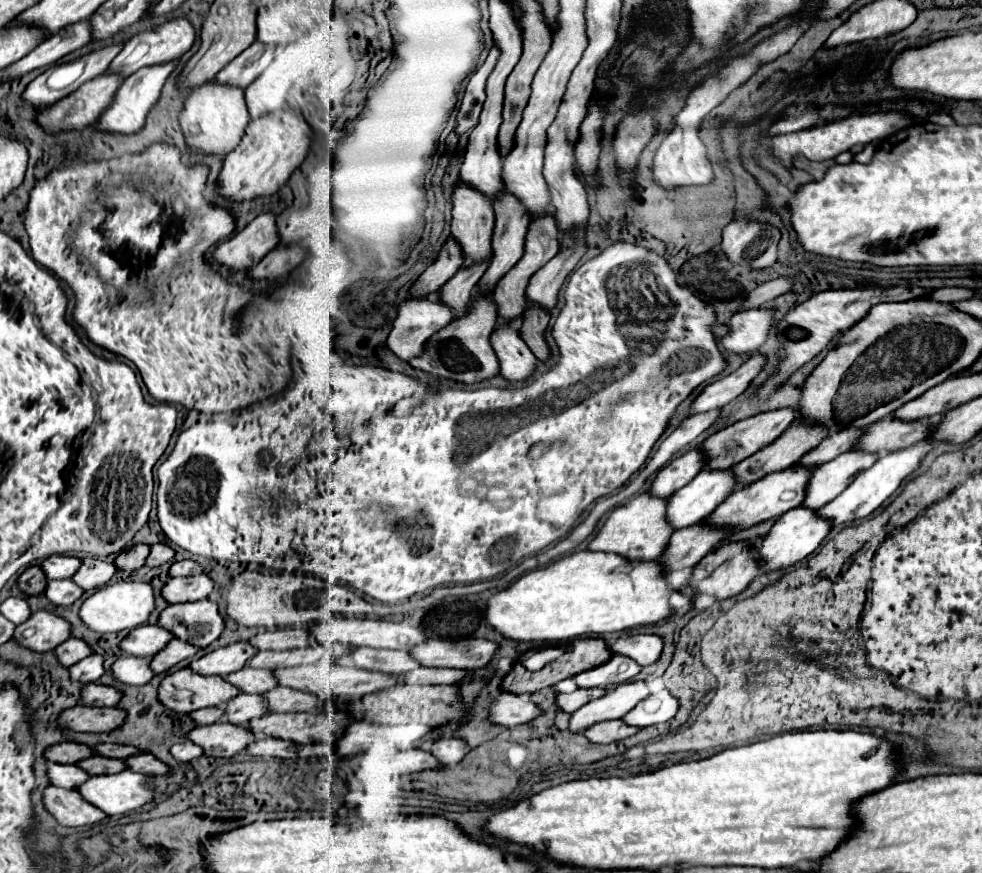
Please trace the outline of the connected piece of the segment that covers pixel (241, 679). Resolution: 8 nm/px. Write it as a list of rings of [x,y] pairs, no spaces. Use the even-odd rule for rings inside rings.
[[[242,669],[240,673],[230,673],[226,677],[232,685],[240,687],[242,693],[268,693],[274,687],[278,687],[278,679],[268,669]]]

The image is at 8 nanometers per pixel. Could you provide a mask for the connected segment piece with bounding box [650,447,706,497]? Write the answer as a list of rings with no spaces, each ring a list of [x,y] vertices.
[[[700,447],[684,453],[682,457],[670,461],[654,479],[654,485],[650,489],[652,495],[658,497],[670,497],[684,485],[692,481],[702,469],[706,469],[706,453],[700,451]]]

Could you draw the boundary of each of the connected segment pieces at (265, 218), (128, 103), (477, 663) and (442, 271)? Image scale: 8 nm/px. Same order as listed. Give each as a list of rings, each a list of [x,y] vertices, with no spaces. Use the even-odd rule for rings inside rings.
[[[262,213],[244,231],[236,233],[230,241],[218,245],[214,257],[218,263],[230,269],[248,269],[252,263],[258,263],[268,251],[278,247],[278,243],[280,235],[276,229],[276,215]],[[268,229],[274,231],[270,233],[270,243],[268,243],[268,233],[264,233]]]
[[[178,59],[158,63],[158,65],[148,65],[148,67],[138,69],[136,73],[132,73],[132,77],[126,77],[124,83],[120,85],[118,95],[114,97],[112,105],[98,119],[98,127],[102,131],[118,131],[118,133],[134,133],[134,131],[138,131],[144,125],[148,109],[158,101],[160,89],[166,83],[168,75],[176,69],[176,65],[178,65]]]
[[[430,639],[410,653],[424,667],[456,667],[456,669],[482,669],[498,651],[496,641],[488,639]]]
[[[448,237],[442,245],[436,261],[426,267],[426,271],[416,279],[410,293],[436,293],[450,277],[464,265],[464,253],[454,237]]]

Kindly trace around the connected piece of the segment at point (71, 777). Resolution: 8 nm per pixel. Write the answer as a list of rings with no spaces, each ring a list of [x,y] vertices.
[[[48,763],[48,777],[50,783],[62,789],[78,789],[84,781],[88,781],[88,773],[80,769],[78,765],[58,765],[58,763]]]

